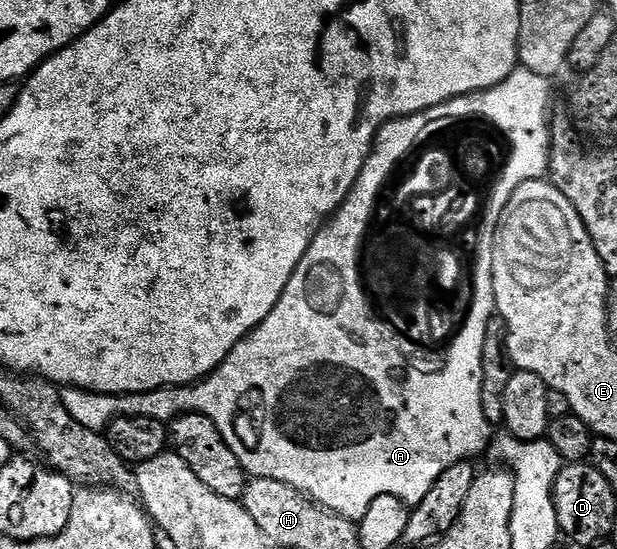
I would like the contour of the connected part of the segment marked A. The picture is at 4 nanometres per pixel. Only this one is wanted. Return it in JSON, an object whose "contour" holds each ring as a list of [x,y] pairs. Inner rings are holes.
{"contour":[[[519,67],[496,87],[453,97],[424,112],[390,121],[374,138],[352,191],[315,235],[304,259],[300,259],[294,268],[292,279],[288,287],[284,287],[276,307],[272,307],[270,314],[245,339],[236,343],[220,367],[193,385],[176,385],[173,389],[147,393],[90,393],[87,389],[66,387],[62,389],[62,402],[68,415],[72,415],[76,423],[88,427],[88,431],[102,433],[121,417],[147,417],[169,423],[185,413],[203,413],[216,423],[220,435],[224,435],[224,443],[232,447],[232,455],[240,459],[251,478],[267,477],[288,483],[325,509],[355,523],[366,514],[372,499],[380,499],[380,495],[392,495],[408,507],[421,503],[442,472],[458,461],[474,459],[485,447],[486,436],[492,433],[480,403],[482,325],[478,325],[478,329],[470,325],[470,321],[478,321],[478,317],[474,317],[474,304],[467,300],[463,317],[454,325],[454,333],[442,337],[442,341],[450,345],[450,349],[446,349],[446,353],[450,353],[449,365],[414,365],[414,361],[410,361],[410,341],[402,341],[390,325],[372,319],[358,291],[354,251],[359,234],[374,209],[378,189],[384,187],[388,179],[392,163],[410,147],[424,125],[446,115],[484,113],[502,125],[510,133],[514,145],[514,163],[506,173],[518,173],[518,169],[543,169],[548,173],[550,85],[551,78]]]}

